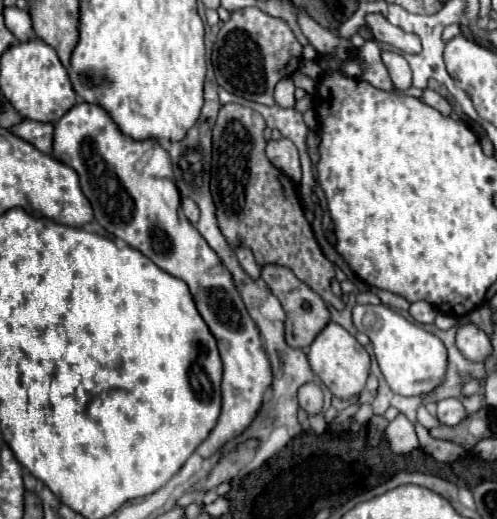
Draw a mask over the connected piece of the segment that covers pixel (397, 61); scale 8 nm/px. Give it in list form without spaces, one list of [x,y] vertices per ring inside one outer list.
[[[381,51],[381,61],[387,67],[387,71],[399,91],[405,91],[411,87],[411,69],[403,55],[399,55],[395,51]]]

